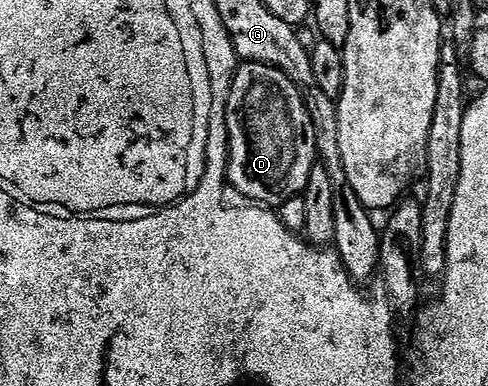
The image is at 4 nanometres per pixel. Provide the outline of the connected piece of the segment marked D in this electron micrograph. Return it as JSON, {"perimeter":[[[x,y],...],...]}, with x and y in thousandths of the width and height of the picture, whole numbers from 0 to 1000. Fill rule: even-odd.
{"perimeter":[[[496,163],[477,192],[463,264],[463,326],[469,350],[469,422],[465,466],[496,508],[496,521],[516,523],[527,534],[574,541],[580,523],[619,505],[637,461],[641,427],[652,422],[650,360],[637,295],[625,272],[617,233],[572,181],[545,166]]]}

